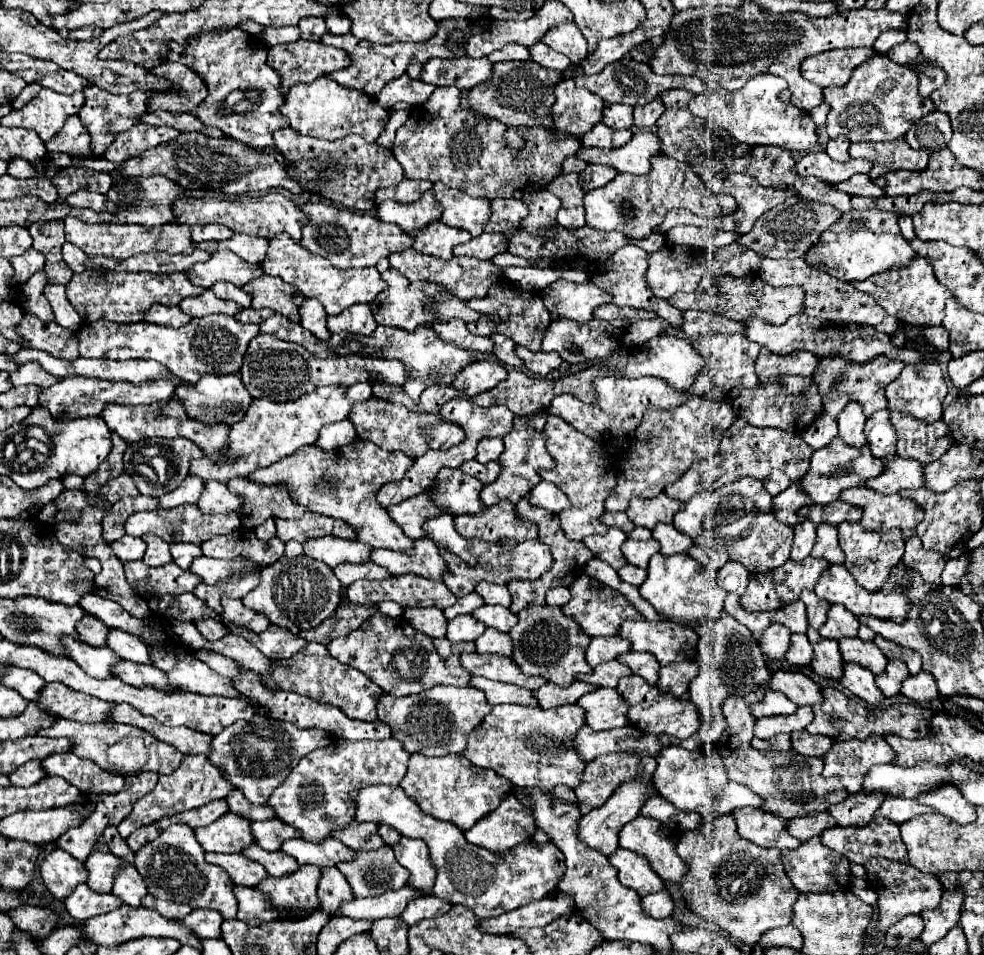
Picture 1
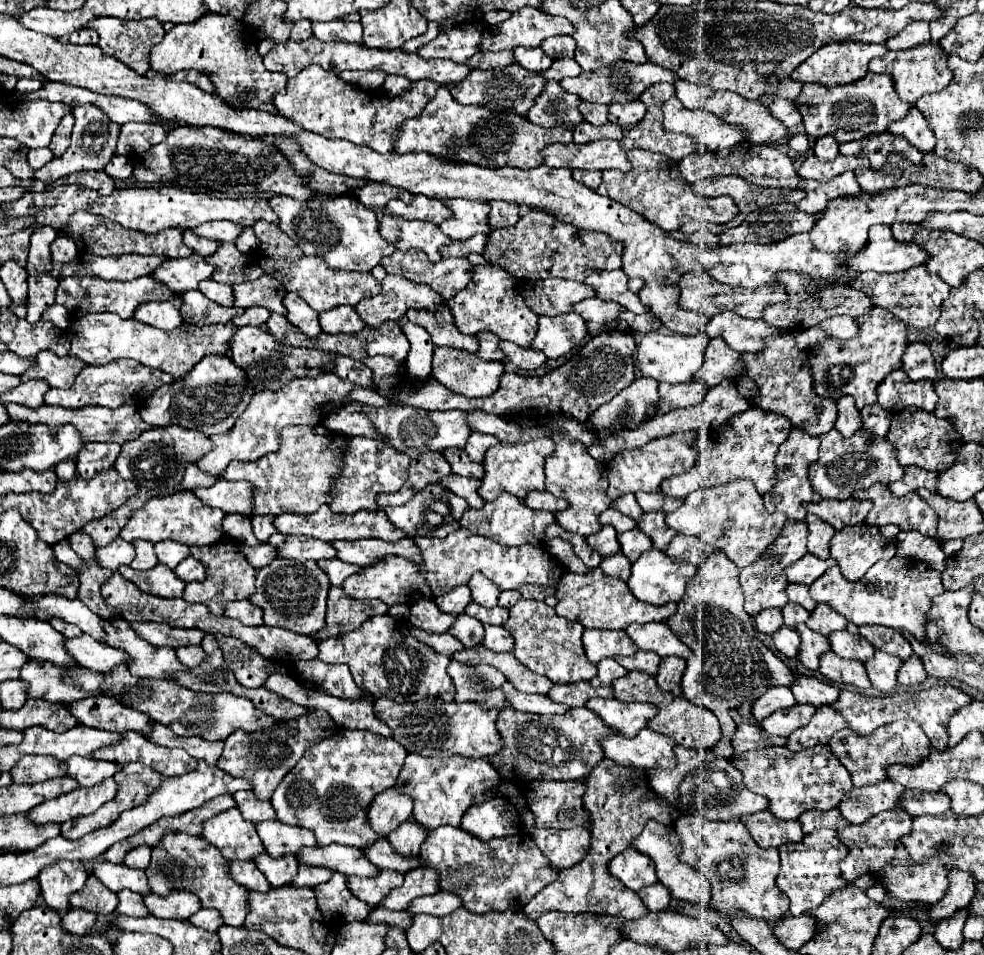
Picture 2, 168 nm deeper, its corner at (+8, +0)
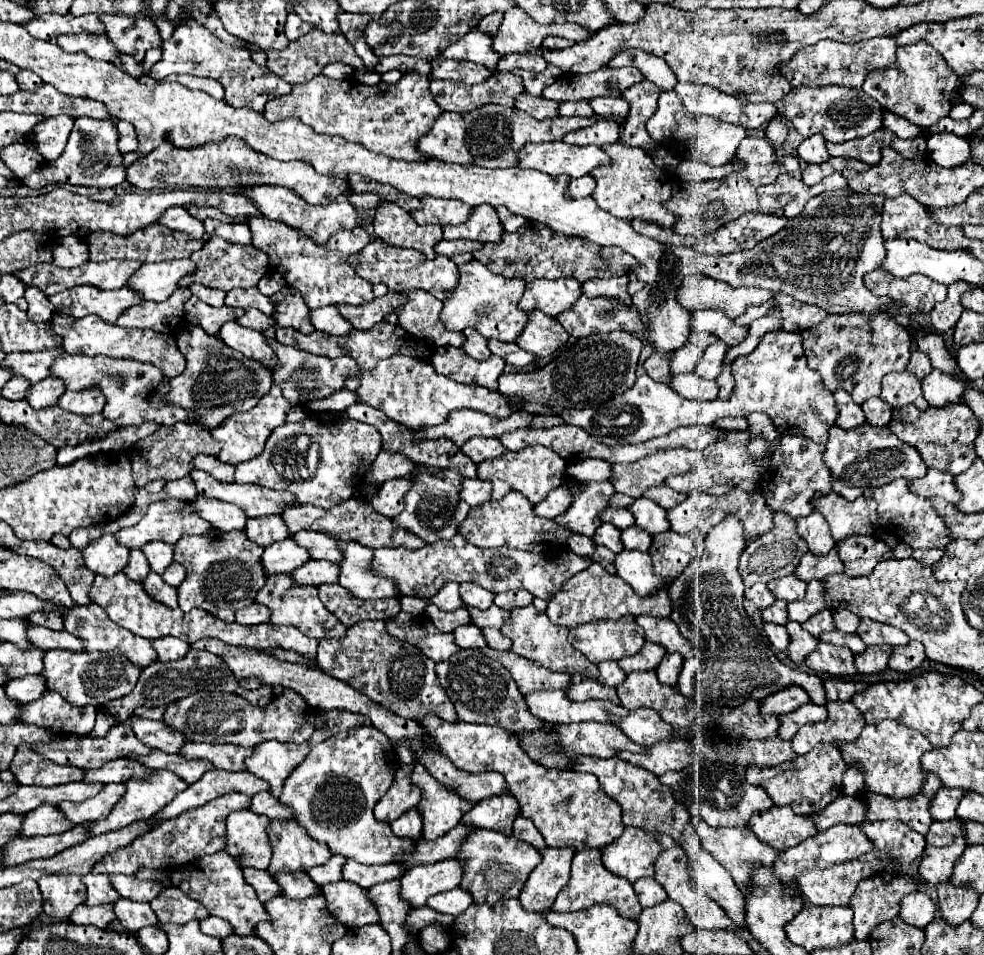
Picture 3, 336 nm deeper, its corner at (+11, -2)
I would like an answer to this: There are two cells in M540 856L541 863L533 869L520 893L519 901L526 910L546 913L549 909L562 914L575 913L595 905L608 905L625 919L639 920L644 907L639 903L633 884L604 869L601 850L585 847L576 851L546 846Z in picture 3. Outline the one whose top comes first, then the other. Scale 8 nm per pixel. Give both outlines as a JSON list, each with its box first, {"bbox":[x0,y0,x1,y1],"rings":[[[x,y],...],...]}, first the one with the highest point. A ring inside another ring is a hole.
[{"bbox":[520,846,576,913],"rings":[[[546,846],[540,852],[541,863],[533,869],[520,893],[523,908],[546,913],[554,903],[558,891],[570,878],[570,866],[576,850]]]},{"bbox":[549,847,644,920],"rings":[[[585,847],[581,851],[575,852],[572,866],[570,866],[570,878],[563,889],[558,891],[558,895],[549,910],[559,914],[575,913],[595,905],[614,907],[619,916],[629,920],[639,920],[644,909],[639,903],[633,884],[629,883],[627,879],[612,875],[610,871],[604,869],[601,850]]]}]

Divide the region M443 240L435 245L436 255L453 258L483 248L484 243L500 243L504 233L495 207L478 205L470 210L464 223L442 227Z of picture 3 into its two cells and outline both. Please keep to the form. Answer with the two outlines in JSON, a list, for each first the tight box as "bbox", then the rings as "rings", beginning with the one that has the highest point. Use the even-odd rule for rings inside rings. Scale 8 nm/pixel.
[{"bbox":[442,204,504,243],"rings":[[[484,204],[471,208],[467,220],[461,225],[442,227],[442,233],[447,241],[468,239],[481,243],[500,243],[504,230],[496,208]]]},{"bbox":[434,239,484,258],"rings":[[[443,239],[435,245],[434,250],[436,255],[453,258],[456,255],[468,252],[473,253],[483,248],[484,243],[481,241],[471,241],[468,239],[457,239],[456,241],[447,241]]]}]

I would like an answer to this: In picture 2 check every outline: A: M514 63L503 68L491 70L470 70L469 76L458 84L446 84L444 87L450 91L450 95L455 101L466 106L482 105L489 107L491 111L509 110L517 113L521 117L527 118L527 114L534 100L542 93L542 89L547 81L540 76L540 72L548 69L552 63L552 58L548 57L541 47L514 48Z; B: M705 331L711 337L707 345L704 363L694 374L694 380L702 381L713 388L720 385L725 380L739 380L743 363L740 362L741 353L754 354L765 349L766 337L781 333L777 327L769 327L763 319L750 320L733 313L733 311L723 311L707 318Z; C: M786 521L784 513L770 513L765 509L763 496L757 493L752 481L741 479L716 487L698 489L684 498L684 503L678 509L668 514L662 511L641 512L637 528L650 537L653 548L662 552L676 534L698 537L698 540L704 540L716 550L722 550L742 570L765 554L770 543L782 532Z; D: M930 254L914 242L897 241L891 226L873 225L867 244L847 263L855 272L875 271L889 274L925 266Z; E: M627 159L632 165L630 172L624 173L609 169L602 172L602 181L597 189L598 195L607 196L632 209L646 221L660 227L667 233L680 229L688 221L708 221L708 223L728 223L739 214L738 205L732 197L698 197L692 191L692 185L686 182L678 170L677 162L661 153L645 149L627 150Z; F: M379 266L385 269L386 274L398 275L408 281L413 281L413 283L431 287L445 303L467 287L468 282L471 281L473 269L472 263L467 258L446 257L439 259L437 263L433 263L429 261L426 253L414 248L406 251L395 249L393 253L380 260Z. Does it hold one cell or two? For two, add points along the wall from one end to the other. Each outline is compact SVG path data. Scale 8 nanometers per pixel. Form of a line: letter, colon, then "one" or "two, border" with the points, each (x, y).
A: two, border (514, 62), (517, 62), (527, 70), (539, 72)
B: two, border (711, 338), (719, 336), (735, 351), (740, 353)
C: two, border (667, 514), (664, 517), (665, 523), (677, 533)
D: one
E: one
F: one

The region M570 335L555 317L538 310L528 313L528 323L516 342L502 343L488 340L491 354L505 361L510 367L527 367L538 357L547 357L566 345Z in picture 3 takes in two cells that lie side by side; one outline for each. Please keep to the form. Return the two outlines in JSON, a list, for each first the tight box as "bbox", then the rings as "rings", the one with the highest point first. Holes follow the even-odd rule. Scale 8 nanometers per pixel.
[{"bbox":[516,310,570,357],"rings":[[[538,310],[528,313],[528,323],[516,342],[521,349],[538,357],[547,357],[566,345],[570,335],[555,317]]]},{"bbox":[488,339,536,368],"rings":[[[490,339],[488,340],[488,347],[491,354],[503,359],[512,368],[527,367],[536,361],[536,356],[521,349],[517,342],[502,343],[497,339]]]}]

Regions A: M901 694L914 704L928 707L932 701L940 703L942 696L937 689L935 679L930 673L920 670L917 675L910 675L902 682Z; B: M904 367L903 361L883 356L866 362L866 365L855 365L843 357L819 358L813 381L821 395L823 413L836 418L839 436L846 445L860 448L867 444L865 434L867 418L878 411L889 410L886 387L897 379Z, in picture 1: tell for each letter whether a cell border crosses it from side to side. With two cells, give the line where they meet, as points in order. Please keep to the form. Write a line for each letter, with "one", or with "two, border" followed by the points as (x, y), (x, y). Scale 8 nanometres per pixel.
A: one
B: two, border (837, 417), (851, 401), (857, 402), (867, 417)

